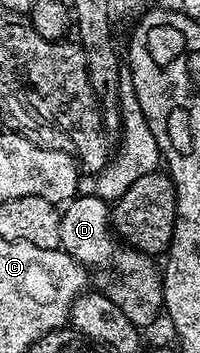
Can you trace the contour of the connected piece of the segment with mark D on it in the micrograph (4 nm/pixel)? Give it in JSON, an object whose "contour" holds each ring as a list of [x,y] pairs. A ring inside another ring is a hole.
{"contour":[[[79,195],[62,208],[59,237],[61,248],[87,269],[107,269],[113,273],[113,283],[107,296],[123,311],[138,329],[151,326],[164,308],[160,270],[148,254],[126,247],[113,233],[108,202],[95,196]]]}

